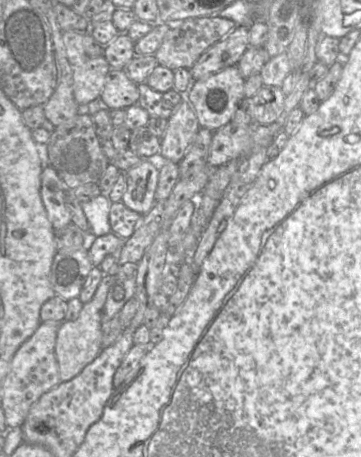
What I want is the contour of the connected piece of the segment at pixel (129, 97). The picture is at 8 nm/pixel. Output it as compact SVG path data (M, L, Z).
M111 68L100 98L108 110L127 109L138 104L138 85L129 78L125 70Z

